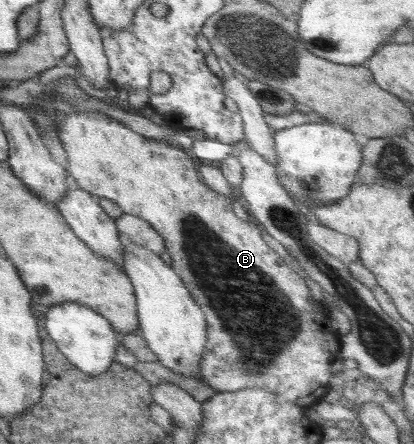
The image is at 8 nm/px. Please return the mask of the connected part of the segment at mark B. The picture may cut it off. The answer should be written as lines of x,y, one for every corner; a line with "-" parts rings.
61,105
61,115
58,119
58,136
62,147
66,150
68,156
67,174
72,176
78,187
84,191
88,191
96,197
111,199
118,207
121,207
126,214
135,215
145,219
151,226
163,237
165,241
164,247
166,253
172,259
170,267
180,276
180,279
187,286
188,291
192,294
194,301
200,306
204,312
207,323
207,342
201,357
201,366
199,374
201,380
216,392
232,392
238,389
256,389
258,395
264,399
264,393
272,393
274,397
280,397
282,401
294,403
294,405
307,406
312,400
314,393
318,387
328,386
330,379
330,366
339,359
339,349
341,344
341,334
330,327
329,315
332,311
331,307
320,307
322,302
312,303
314,298
310,295
307,279
299,276
296,271
290,269
290,266
284,262
285,259
275,253
262,238
263,229
261,225
252,217
248,220
242,220
234,214
232,203
234,197
228,197
220,193
216,193
209,189
201,182
199,171
197,170
199,163
195,159
191,159
187,151
180,149
177,145
167,144
163,139
156,140
154,138
144,138
138,133
131,131
128,127
110,119
102,113
84,113
74,110
71,106

